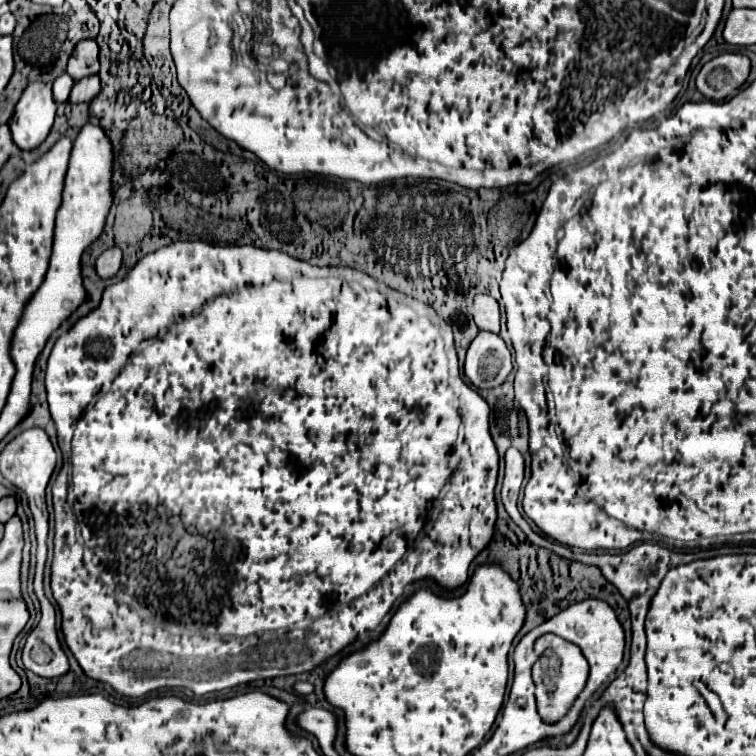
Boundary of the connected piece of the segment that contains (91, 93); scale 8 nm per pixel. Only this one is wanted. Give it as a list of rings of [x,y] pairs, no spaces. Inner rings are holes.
[[[92,76],[92,78],[82,78],[80,82],[74,82],[72,92],[70,92],[70,102],[90,102],[96,94],[100,92],[100,78]]]

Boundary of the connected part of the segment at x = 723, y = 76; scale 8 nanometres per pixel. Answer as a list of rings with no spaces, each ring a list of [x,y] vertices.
[[[722,54],[702,66],[696,76],[696,88],[710,100],[734,96],[750,74],[750,58],[744,54]]]

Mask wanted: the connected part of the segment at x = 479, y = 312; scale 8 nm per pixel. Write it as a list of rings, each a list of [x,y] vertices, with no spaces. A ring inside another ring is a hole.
[[[478,294],[474,298],[474,322],[480,330],[494,334],[500,332],[500,310],[498,310],[498,302],[492,296]]]

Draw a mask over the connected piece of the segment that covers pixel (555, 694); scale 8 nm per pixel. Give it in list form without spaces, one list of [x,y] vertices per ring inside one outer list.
[[[554,634],[540,636],[534,644],[536,652],[540,654],[536,666],[532,666],[532,680],[536,686],[536,702],[538,702],[538,714],[542,722],[556,724],[564,714],[568,714],[572,702],[578,698],[580,690],[584,690],[588,680],[588,662],[582,654],[582,650]]]

